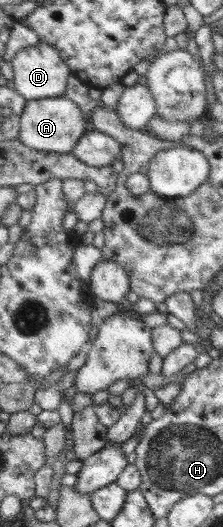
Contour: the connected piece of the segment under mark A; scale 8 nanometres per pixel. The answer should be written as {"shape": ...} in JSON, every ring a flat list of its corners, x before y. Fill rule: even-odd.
{"shape":[[65,95,49,99,29,99,20,115,18,139,33,151,72,153,79,138,90,128,85,116,79,106]]}

